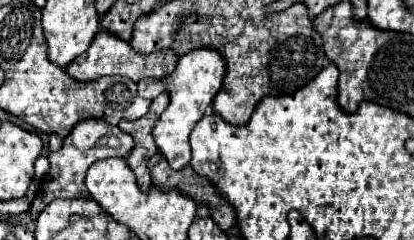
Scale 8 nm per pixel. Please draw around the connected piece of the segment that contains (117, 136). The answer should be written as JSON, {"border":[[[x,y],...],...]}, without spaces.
{"border":[[[83,119],[81,123],[77,123],[77,127],[73,127],[73,131],[65,137],[63,147],[49,155],[51,169],[41,181],[41,191],[37,193],[29,209],[33,219],[37,217],[39,211],[45,209],[47,203],[51,203],[57,197],[63,197],[63,199],[89,197],[89,191],[85,187],[85,171],[89,169],[89,165],[107,157],[125,157],[133,149],[133,143],[135,141],[129,133],[123,133],[117,125],[109,125],[103,119]]]}

